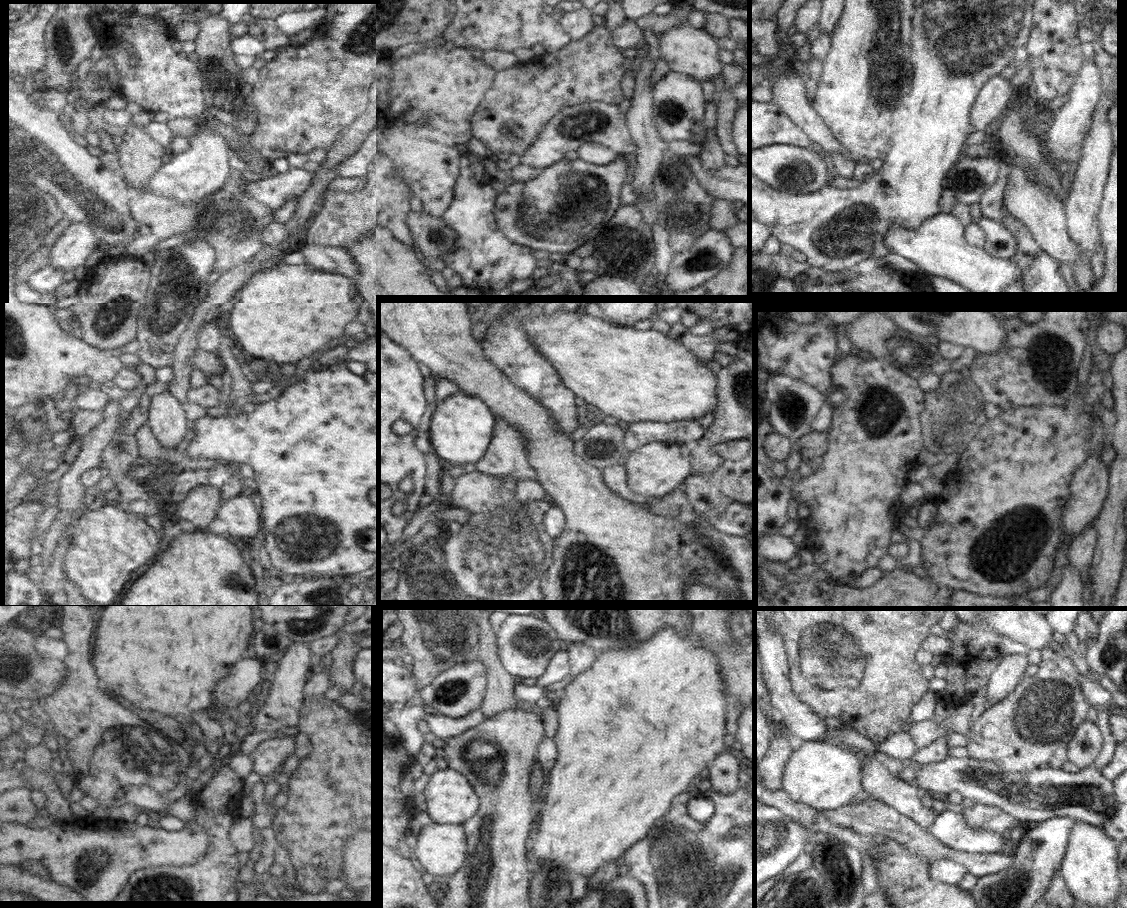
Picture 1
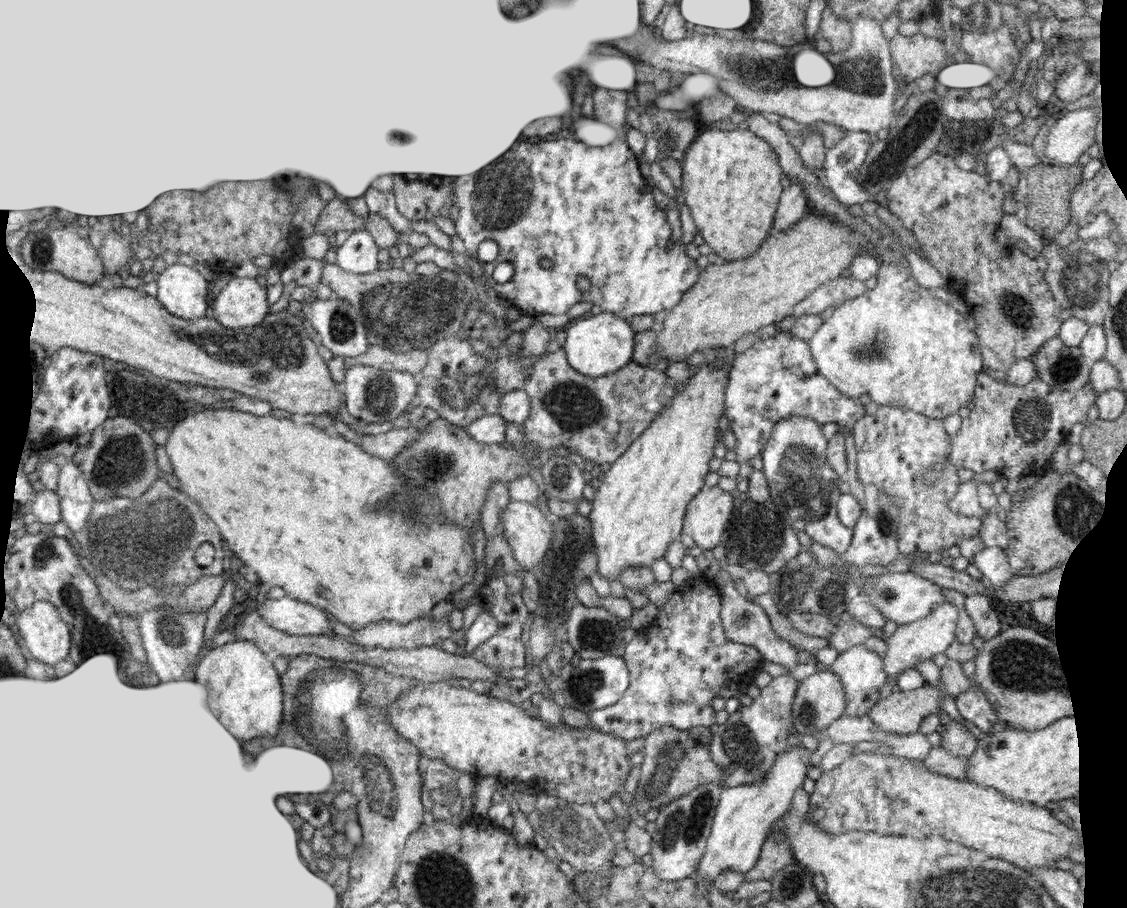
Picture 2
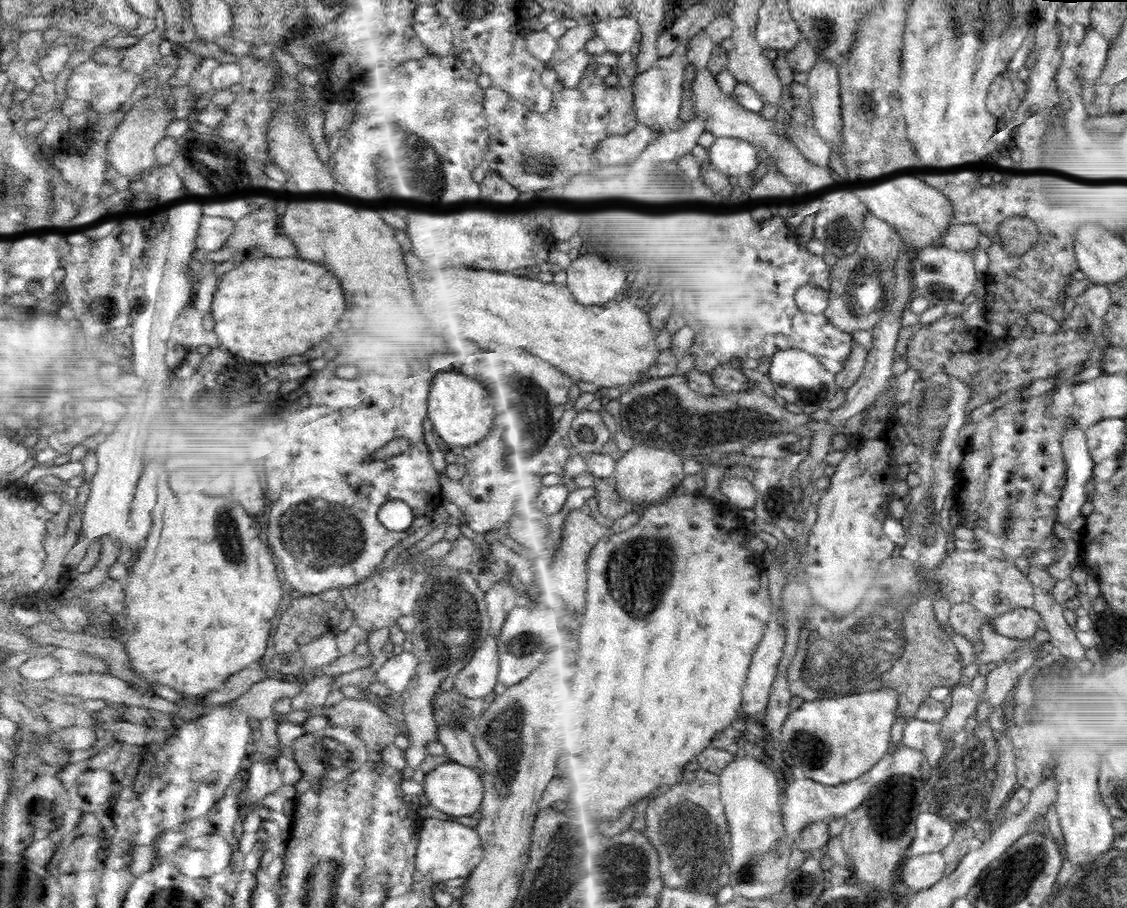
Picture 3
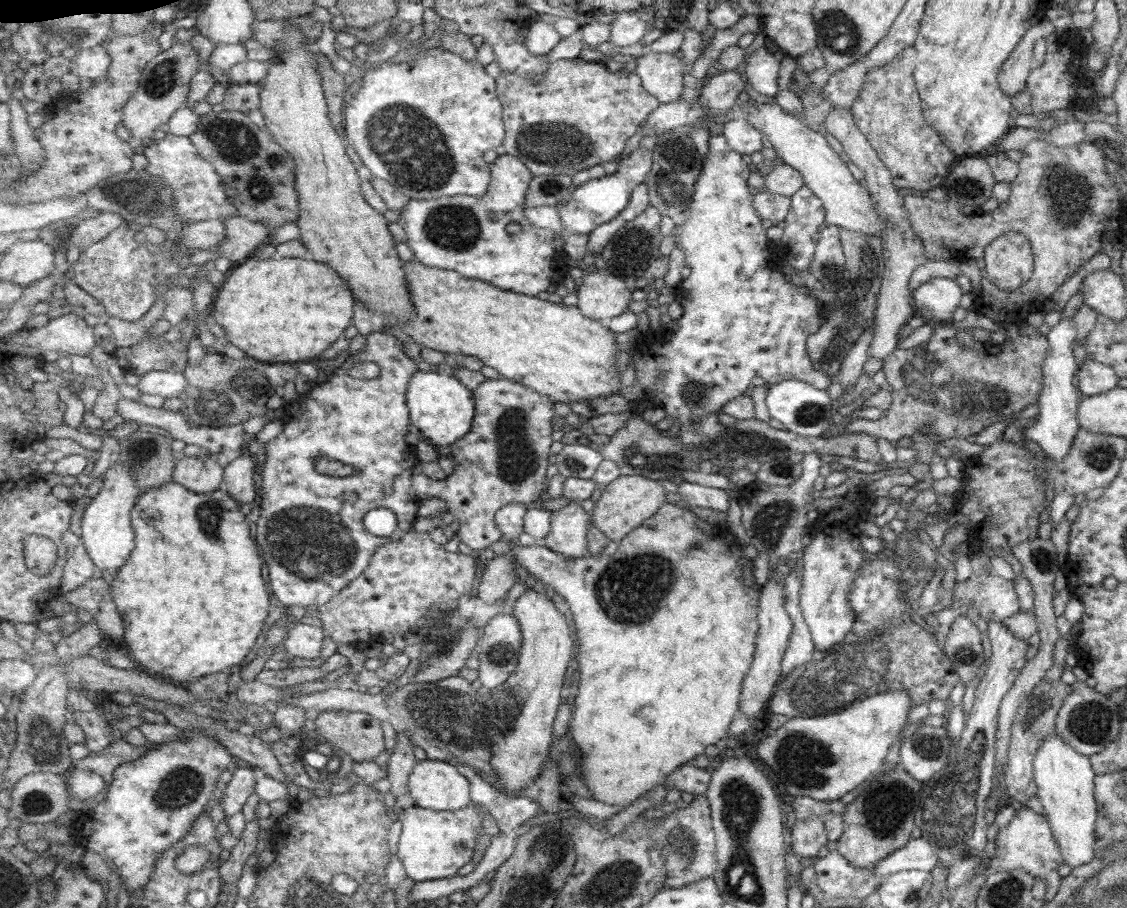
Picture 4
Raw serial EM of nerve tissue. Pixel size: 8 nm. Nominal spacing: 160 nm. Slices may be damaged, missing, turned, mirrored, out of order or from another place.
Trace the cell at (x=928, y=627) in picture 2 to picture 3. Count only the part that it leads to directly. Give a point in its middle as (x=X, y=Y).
(x=918, y=213)

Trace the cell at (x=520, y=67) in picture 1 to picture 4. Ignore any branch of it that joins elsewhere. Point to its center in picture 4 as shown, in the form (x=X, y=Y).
(x=581, y=115)

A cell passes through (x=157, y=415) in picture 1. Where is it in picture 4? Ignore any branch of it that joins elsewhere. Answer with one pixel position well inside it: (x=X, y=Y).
(x=194, y=600)

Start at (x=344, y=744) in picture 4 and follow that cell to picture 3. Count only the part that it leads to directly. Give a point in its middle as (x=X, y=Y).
(x=365, y=718)

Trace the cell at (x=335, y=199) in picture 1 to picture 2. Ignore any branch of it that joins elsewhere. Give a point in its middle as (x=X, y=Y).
(x=839, y=291)

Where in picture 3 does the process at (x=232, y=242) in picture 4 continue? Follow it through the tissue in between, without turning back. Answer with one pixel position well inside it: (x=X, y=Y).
(x=262, y=230)

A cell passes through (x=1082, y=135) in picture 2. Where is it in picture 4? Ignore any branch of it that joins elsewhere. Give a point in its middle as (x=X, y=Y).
(x=230, y=20)

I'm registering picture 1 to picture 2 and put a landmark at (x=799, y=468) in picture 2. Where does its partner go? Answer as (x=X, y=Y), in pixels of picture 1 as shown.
(x=552, y=210)

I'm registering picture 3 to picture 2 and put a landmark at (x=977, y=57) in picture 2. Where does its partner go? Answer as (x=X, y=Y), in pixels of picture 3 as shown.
(x=124, y=100)

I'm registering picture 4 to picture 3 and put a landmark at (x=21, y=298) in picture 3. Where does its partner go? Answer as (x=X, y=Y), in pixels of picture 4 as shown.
(x=31, y=299)

